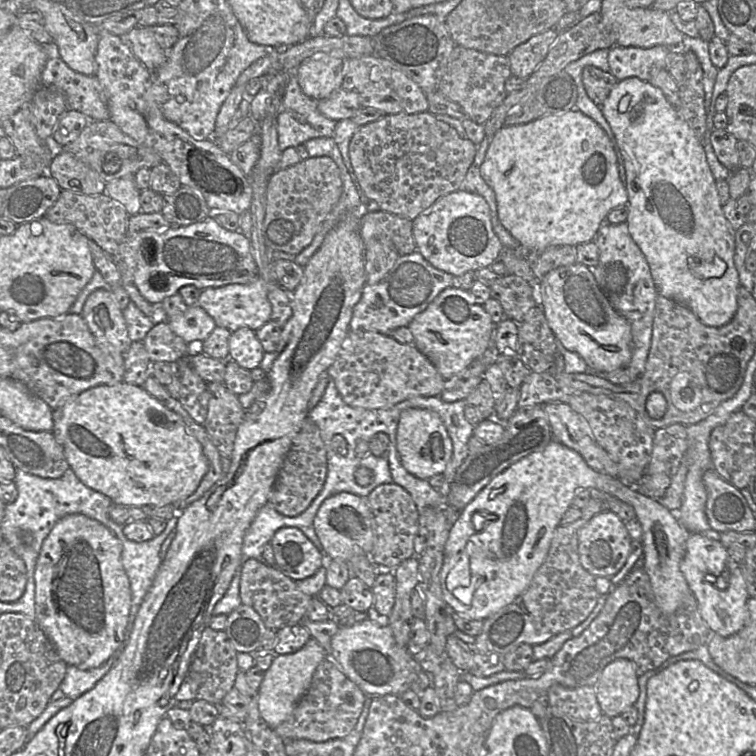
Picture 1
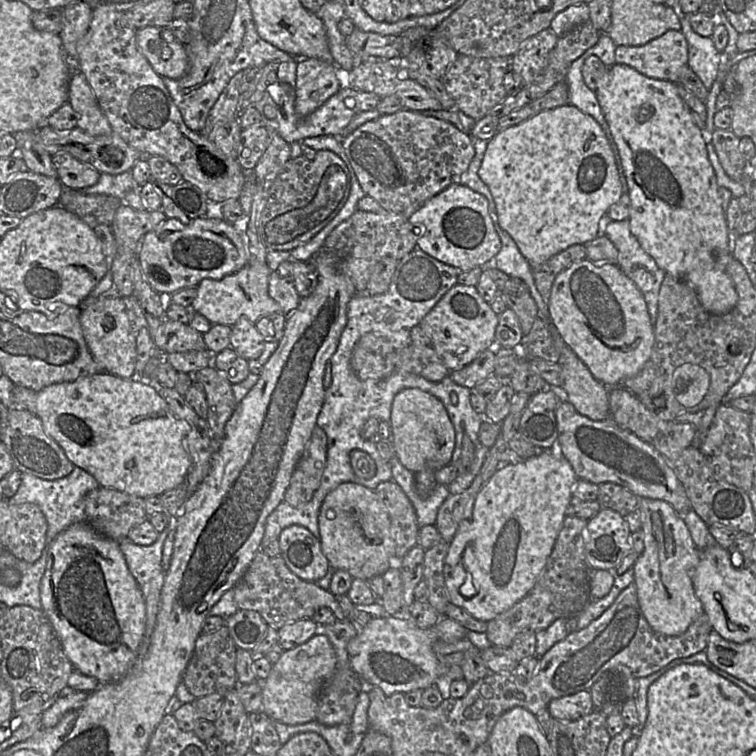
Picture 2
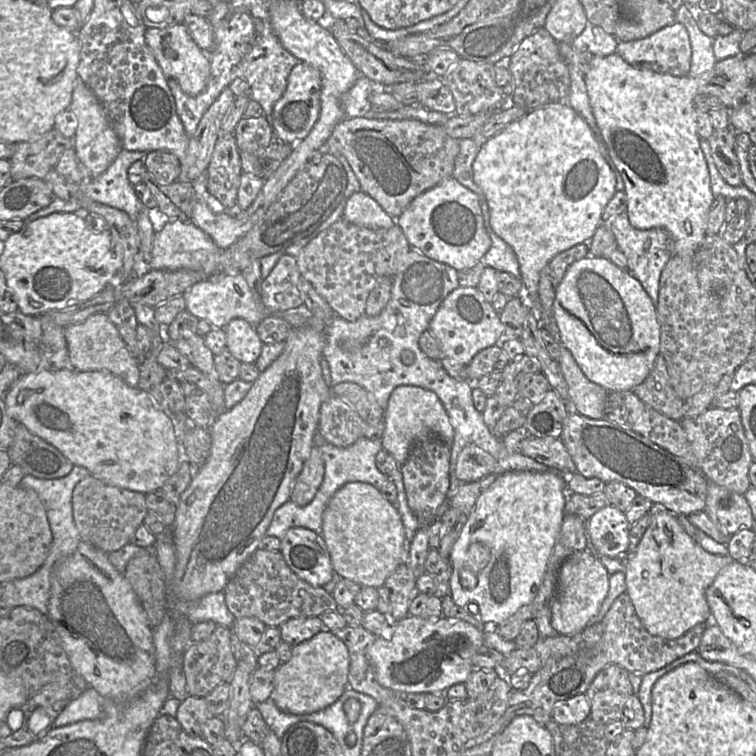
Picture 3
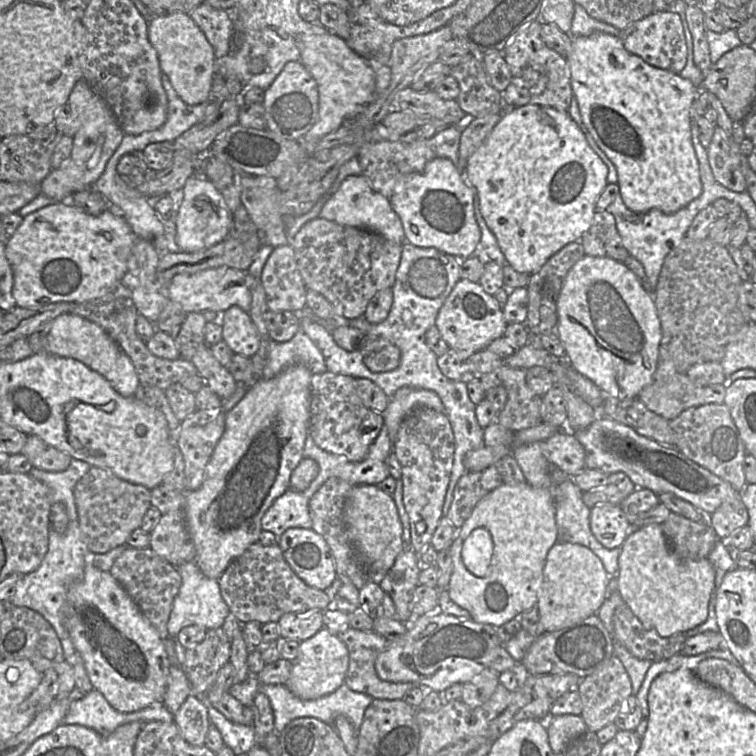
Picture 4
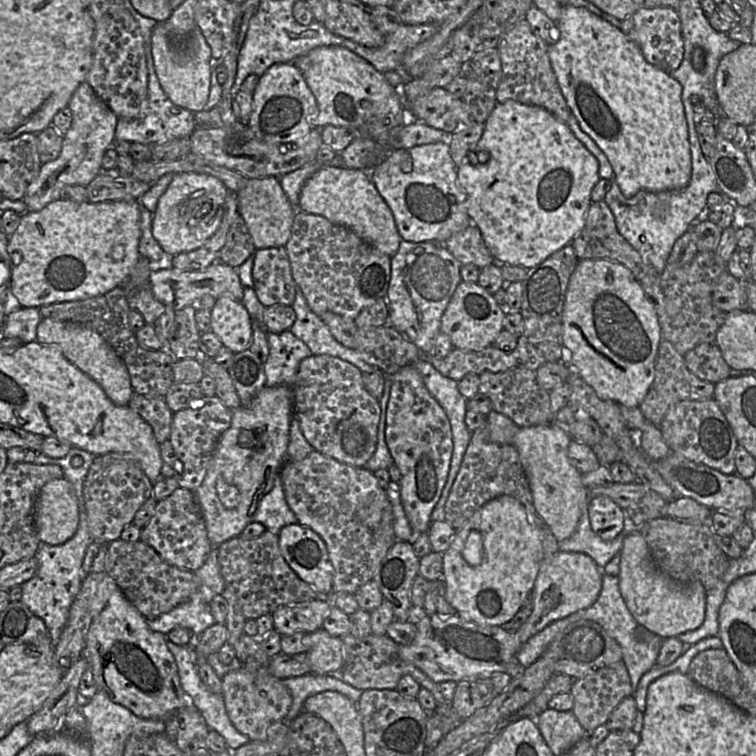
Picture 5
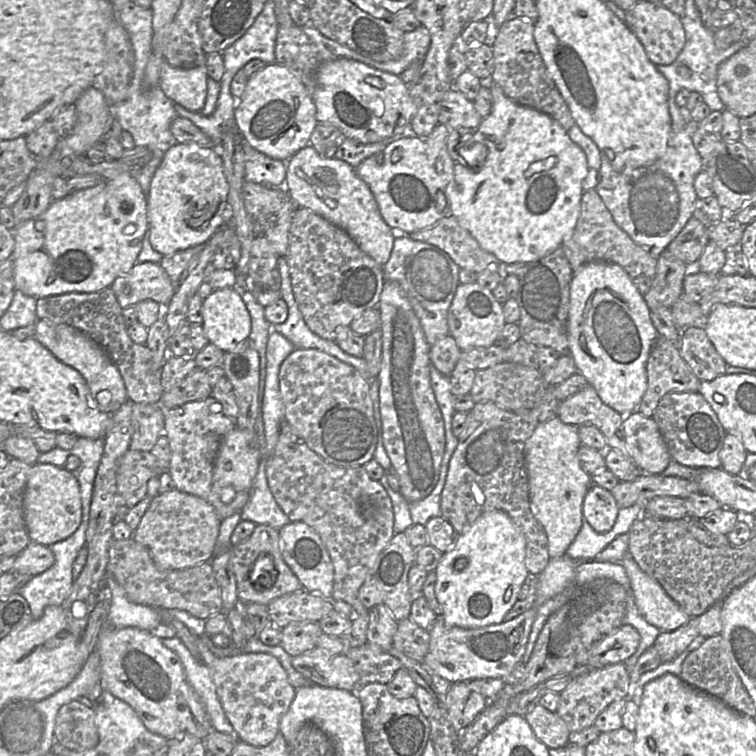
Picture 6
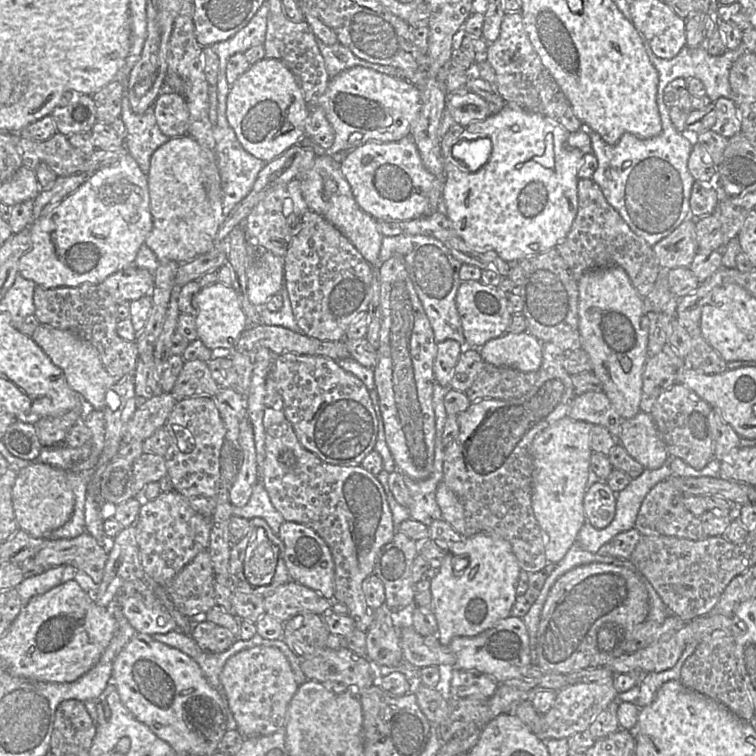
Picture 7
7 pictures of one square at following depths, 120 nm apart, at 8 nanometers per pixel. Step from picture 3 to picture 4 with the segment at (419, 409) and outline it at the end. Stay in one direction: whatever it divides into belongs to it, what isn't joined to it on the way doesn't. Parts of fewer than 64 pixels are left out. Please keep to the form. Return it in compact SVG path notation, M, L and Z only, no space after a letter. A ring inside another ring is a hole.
M403 387L390 397L388 405L382 414L384 420L383 426L388 430L388 435L392 441L392 449L393 441L402 421L412 411L423 407L446 414L444 405L433 391Z

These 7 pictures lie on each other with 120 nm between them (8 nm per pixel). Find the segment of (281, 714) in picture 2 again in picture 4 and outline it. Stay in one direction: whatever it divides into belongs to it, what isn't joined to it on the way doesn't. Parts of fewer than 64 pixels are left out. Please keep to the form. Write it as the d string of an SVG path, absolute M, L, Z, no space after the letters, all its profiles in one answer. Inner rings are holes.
M323 626L314 636L300 642L298 655L292 661L292 670L285 683L302 700L315 700L336 691L345 681L349 666L346 644Z

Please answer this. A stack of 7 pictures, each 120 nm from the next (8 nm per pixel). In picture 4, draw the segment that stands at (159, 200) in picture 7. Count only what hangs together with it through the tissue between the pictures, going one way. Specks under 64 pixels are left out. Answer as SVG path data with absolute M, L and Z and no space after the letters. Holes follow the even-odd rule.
M192 176L182 190L183 200L175 213L174 248L181 252L194 253L211 248L227 239L234 223L232 213L213 183L204 177Z

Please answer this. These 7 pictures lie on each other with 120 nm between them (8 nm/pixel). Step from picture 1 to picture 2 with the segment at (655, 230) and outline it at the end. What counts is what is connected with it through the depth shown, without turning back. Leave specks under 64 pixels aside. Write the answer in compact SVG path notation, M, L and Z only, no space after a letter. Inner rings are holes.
M615 63L599 81L595 94L617 145L626 177L631 233L659 268L694 288L706 311L717 315L730 312L737 304L738 295L730 277L717 268L715 253L731 252L733 234L727 226L702 132L679 96L677 84L647 77L626 64Z

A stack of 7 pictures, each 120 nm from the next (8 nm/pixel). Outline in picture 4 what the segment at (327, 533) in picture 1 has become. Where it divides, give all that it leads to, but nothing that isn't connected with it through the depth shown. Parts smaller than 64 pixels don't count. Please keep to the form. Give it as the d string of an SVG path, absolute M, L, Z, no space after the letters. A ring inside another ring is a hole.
M354 485L344 504L344 520L350 542L368 570L370 581L379 584L403 551L403 528L392 495L377 485Z

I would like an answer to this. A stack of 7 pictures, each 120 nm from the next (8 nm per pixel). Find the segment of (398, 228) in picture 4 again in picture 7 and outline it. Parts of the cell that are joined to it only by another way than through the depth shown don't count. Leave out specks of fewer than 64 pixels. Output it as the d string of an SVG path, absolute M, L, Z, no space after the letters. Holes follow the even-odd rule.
M316 156L312 167L299 180L302 195L309 210L333 224L355 246L363 258L373 268L377 268L383 235L377 228L377 220L357 204L351 187L340 170L340 165L333 157Z

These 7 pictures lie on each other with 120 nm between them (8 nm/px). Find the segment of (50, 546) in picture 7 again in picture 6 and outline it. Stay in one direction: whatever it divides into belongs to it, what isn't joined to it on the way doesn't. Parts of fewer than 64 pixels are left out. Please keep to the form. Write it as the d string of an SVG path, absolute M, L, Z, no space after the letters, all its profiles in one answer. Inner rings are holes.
M34 541L16 557L12 571L15 574L36 576L49 569L55 562L55 557L49 546Z

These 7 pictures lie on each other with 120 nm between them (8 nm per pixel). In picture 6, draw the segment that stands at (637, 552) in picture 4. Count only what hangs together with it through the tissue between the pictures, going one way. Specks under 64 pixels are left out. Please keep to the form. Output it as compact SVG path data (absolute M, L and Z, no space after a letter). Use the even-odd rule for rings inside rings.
M629 551L621 561L641 616L661 632L672 632L690 621L679 605L665 592L659 582L640 569Z

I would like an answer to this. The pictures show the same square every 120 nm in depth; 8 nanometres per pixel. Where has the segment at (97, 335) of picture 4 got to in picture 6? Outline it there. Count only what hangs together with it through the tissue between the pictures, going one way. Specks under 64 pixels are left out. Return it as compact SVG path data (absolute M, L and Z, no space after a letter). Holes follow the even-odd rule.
M38 319L35 324L35 335L59 361L74 368L82 374L90 389L93 400L100 411L105 412L105 405L100 405L94 398L101 390L108 390L111 394L110 407L121 407L128 399L124 380L109 355L92 338L68 324L55 324L49 320Z

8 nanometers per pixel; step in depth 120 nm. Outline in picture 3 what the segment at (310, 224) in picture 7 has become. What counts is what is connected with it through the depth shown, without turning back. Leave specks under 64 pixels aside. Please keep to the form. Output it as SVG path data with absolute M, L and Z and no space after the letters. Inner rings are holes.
M340 219L309 241L296 257L299 272L326 300L336 316L348 321L365 314L366 301L377 281L382 277L394 277L412 247L401 227L371 229Z

